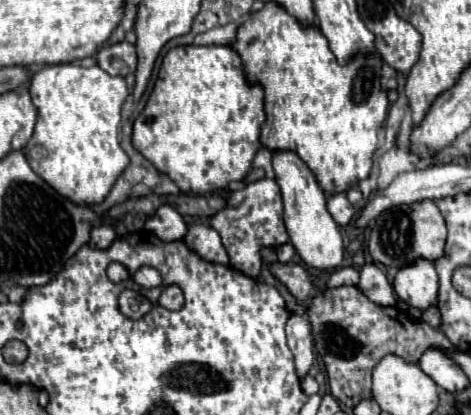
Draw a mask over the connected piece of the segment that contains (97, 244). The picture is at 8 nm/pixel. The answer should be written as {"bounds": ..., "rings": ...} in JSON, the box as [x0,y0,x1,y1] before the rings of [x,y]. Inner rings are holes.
{"bounds":[90,224,116,250],"rings":[[[102,224],[102,226],[92,228],[92,238],[90,238],[92,248],[106,250],[106,248],[110,248],[110,244],[114,240],[116,240],[116,232],[114,232],[114,228],[110,224]]]}

